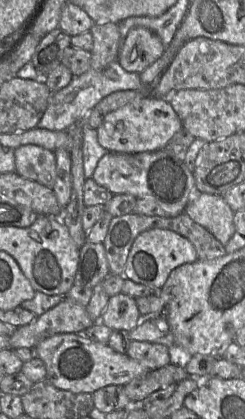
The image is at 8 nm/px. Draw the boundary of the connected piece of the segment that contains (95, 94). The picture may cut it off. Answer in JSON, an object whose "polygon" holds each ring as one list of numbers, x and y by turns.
{"polygon":[[118,60,111,62,102,70,90,68,79,76,73,76,66,87,51,93,48,107,37,127,51,131,66,131,75,124,87,125,87,116,94,106,109,94,124,90,147,92,149,85,144,85,141,82,138,73,130,73,124,70]]}

